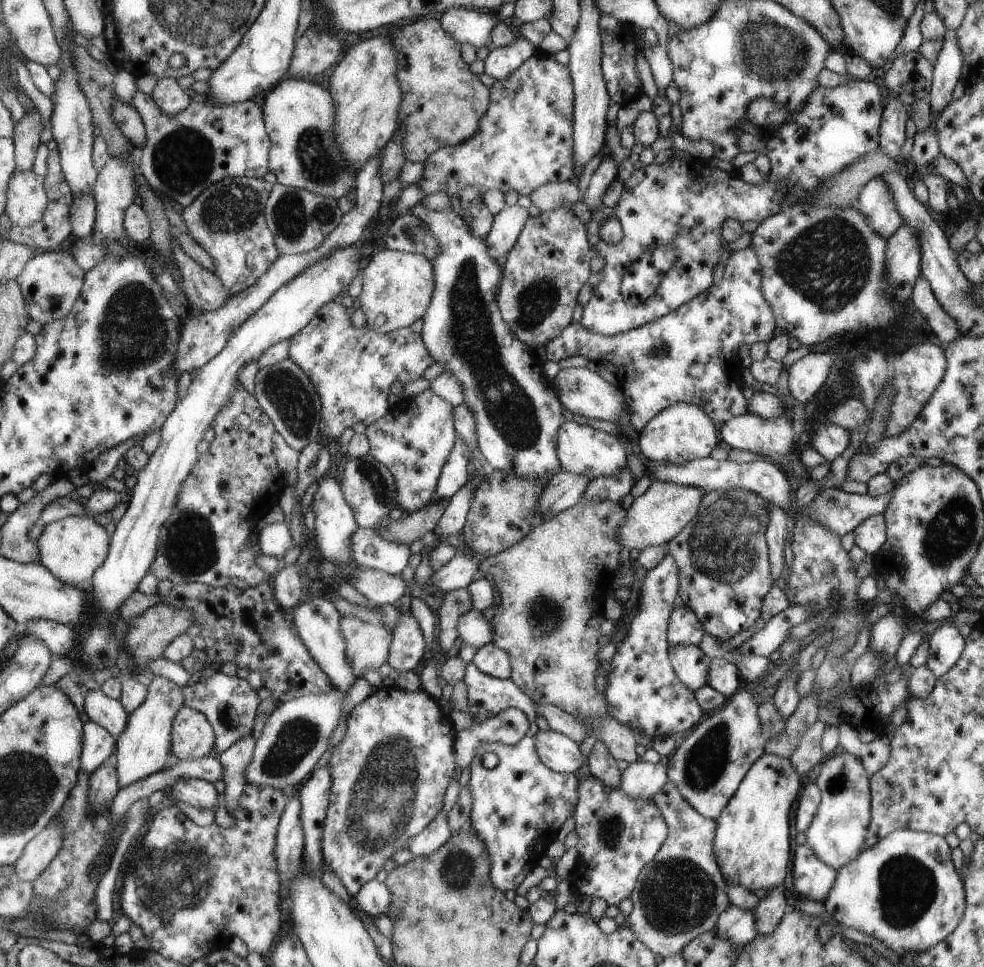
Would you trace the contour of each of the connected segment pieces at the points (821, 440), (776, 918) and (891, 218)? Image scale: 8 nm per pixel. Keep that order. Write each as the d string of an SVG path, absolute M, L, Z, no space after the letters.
M833 423L819 425L811 436L811 446L827 462L839 456L850 442L849 431Z
M783 887L770 889L765 898L758 900L752 913L759 934L770 935L779 926L787 908L783 893L785 893Z
M873 177L863 185L853 206L868 220L871 228L883 238L886 238L886 240L898 229L898 226L903 223L903 218L898 213L896 204L892 199L892 190L881 177Z

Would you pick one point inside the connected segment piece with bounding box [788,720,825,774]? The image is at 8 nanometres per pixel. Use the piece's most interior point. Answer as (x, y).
(807, 753)

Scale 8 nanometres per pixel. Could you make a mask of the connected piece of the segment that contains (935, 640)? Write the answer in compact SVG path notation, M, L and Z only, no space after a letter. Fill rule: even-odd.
M955 625L937 626L927 636L928 655L925 666L934 672L936 677L945 674L961 656L966 642Z

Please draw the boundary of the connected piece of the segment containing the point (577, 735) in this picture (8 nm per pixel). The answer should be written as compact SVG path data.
M534 704L536 714L542 716L552 731L567 735L579 745L585 736L585 725L580 723L571 713L563 712L553 705Z

